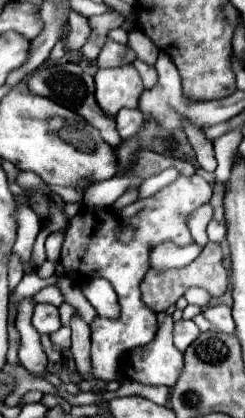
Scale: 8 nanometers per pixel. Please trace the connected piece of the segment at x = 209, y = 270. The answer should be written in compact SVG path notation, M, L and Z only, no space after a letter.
M208 242L208 244L204 246L204 250L200 252L200 256L198 256L192 264L188 264L188 266L184 266L184 268L170 268L170 270L160 270L160 272L158 272L156 268L150 268L150 270L146 272L142 284L140 284L142 302L144 302L152 312L158 314L158 312L164 312L166 308L174 306L176 300L178 300L188 288L192 288L192 286L206 288L206 290L210 292L210 296L214 296L214 298L218 298L218 296L222 296L222 294L226 292L226 288L228 288L228 272L226 272L226 268L224 268L224 264L222 264L222 248L220 248L220 244Z

